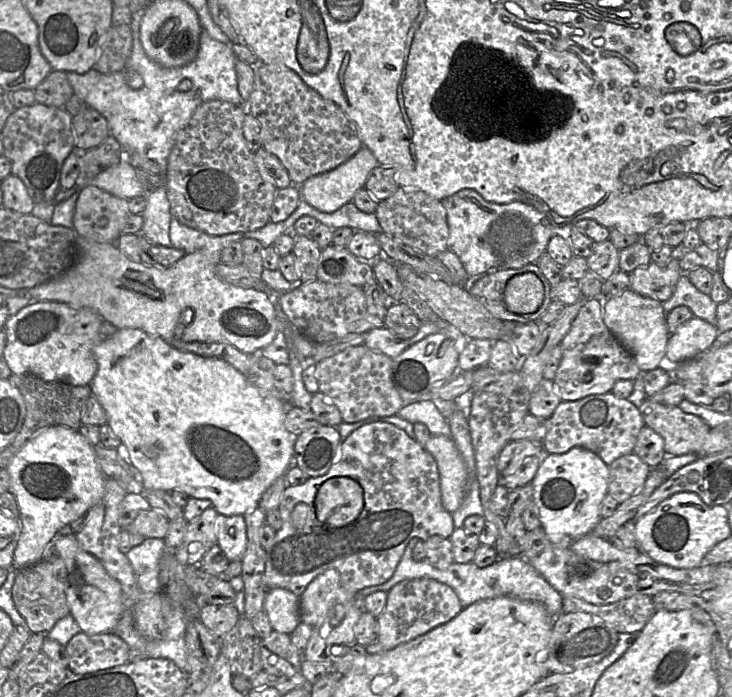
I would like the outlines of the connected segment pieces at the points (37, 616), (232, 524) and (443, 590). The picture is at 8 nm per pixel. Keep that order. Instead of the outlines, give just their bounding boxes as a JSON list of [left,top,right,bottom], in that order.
[[12,561,70,634],[216,514,247,560],[365,578,462,654]]

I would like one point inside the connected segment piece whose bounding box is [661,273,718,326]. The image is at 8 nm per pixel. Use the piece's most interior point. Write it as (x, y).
(686, 294)

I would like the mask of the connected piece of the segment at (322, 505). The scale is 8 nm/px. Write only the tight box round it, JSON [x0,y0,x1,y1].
[314,476,363,528]

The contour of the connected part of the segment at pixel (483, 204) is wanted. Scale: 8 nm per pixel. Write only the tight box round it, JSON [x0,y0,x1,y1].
[440,189,567,278]

